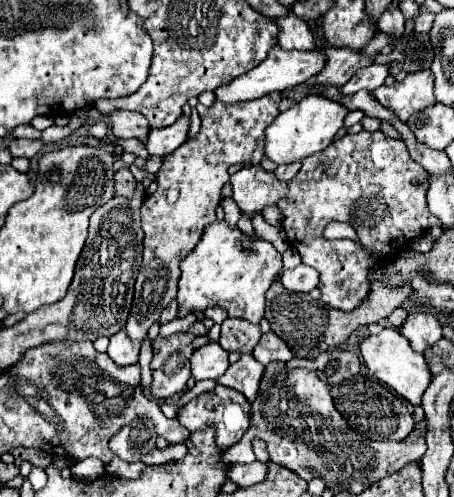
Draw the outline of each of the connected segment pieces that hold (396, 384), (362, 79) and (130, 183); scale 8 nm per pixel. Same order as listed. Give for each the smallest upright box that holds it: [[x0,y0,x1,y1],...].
[[361,327,431,405],[341,63,389,95],[115,169,135,197]]

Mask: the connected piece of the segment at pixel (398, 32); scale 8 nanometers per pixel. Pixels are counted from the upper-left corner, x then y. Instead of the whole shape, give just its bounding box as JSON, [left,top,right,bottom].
[377,5,405,37]

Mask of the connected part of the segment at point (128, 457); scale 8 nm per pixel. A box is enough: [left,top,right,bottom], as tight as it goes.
[109,419,155,461]

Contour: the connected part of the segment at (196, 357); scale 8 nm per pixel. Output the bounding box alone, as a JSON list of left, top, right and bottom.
[191,343,229,381]

